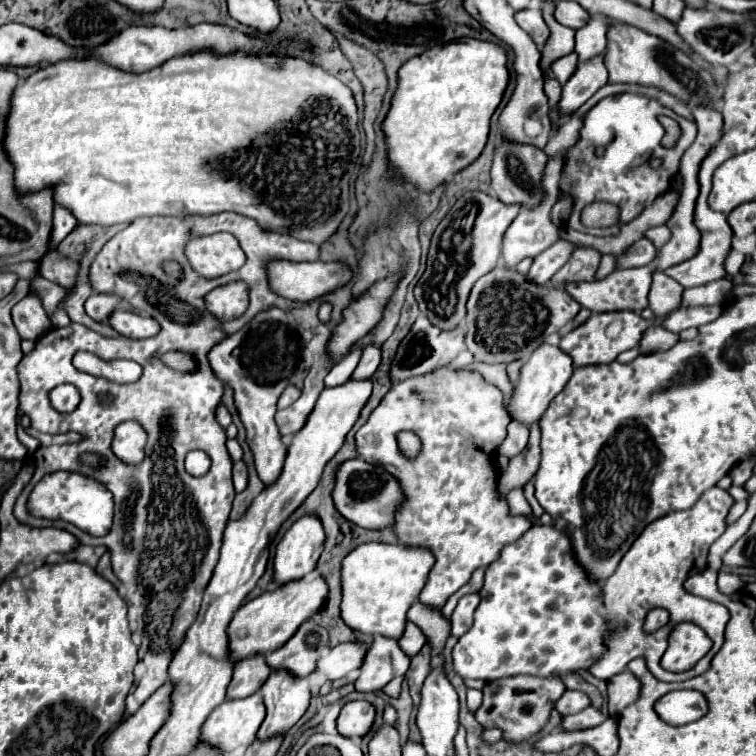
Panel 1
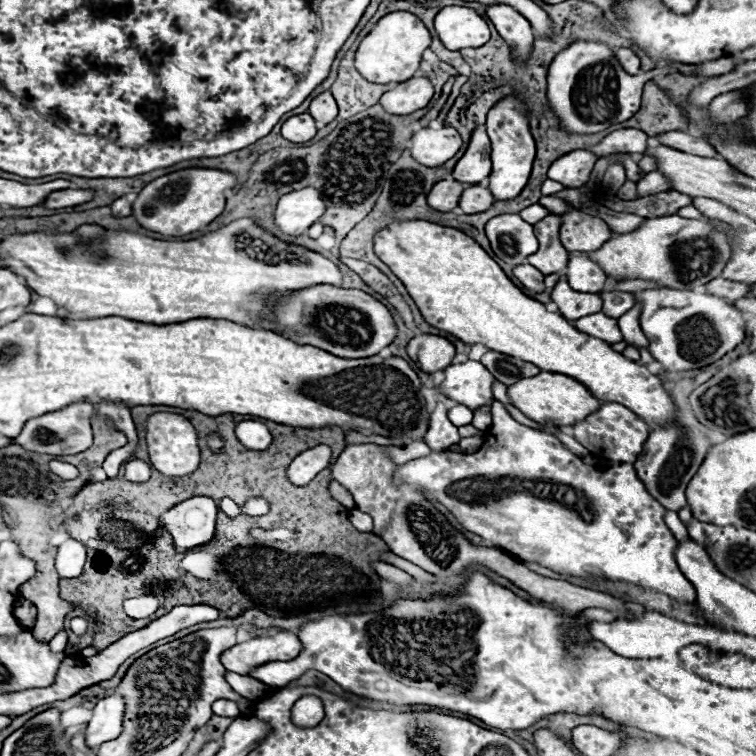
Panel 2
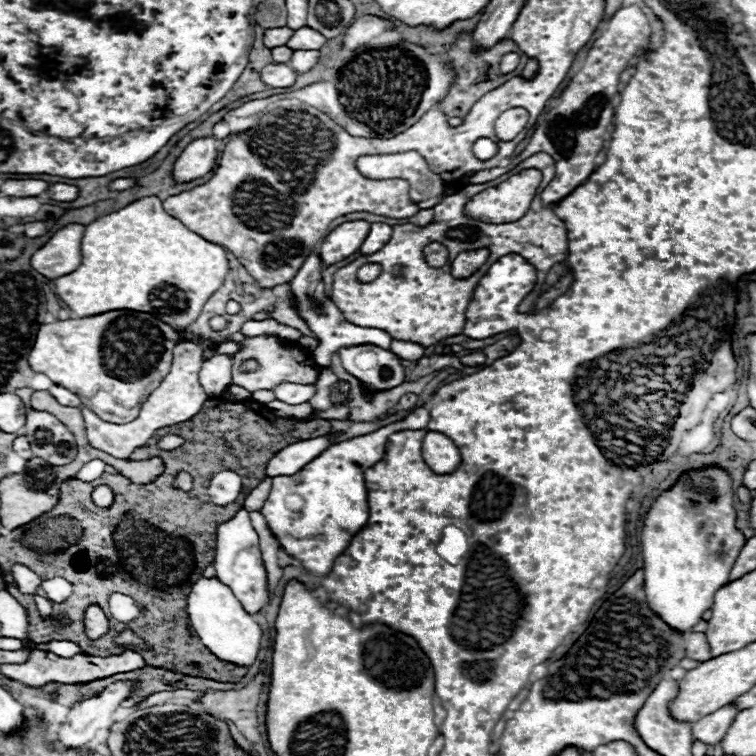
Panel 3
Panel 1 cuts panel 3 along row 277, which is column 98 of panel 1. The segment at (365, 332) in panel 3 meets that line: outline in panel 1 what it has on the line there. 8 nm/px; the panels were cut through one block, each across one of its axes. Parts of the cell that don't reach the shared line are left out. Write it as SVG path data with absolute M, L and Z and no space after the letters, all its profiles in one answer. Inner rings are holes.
M92 294L86 300L86 314L98 322L106 322L106 316L110 316L118 302L120 298L114 294Z

